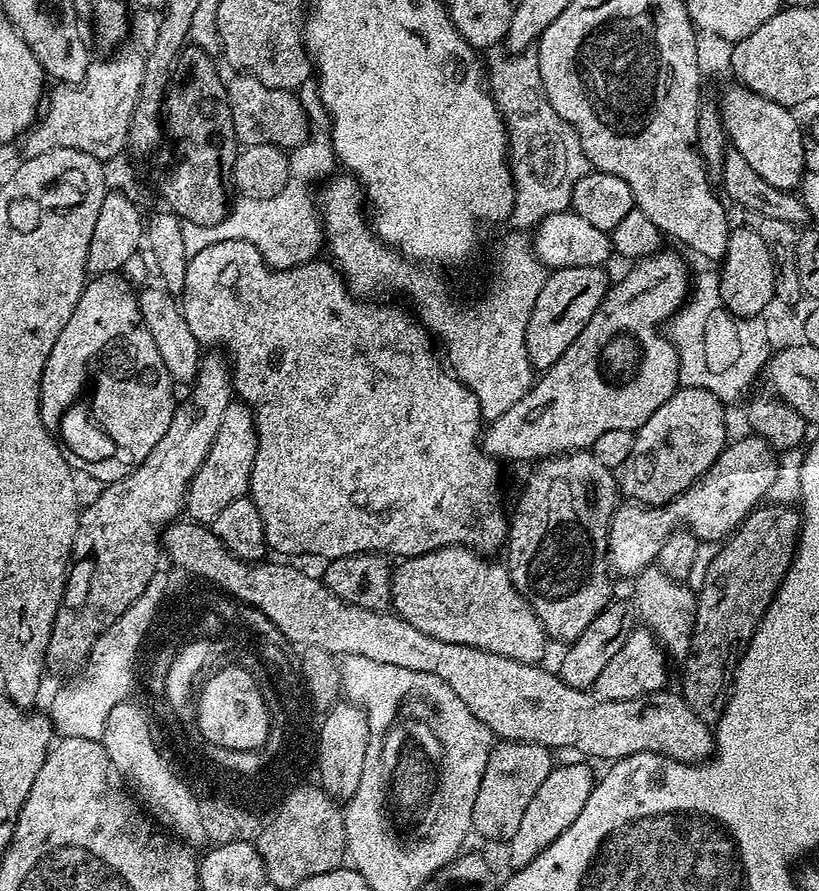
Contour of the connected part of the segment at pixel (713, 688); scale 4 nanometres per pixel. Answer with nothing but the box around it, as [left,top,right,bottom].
[679,502,801,726]

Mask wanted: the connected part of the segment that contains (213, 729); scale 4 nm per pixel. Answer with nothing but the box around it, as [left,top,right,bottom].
[194,667,272,751]

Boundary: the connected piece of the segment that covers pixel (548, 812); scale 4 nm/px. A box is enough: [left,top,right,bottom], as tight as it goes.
[507,762,594,870]

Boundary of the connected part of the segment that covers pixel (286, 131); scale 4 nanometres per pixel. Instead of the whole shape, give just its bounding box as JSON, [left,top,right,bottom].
[227,74,309,150]

